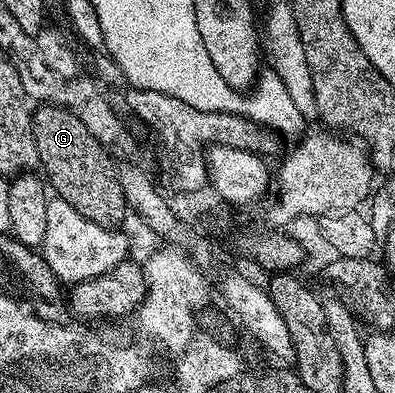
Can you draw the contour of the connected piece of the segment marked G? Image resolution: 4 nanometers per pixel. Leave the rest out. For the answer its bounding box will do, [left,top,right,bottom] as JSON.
[33,104,127,227]

